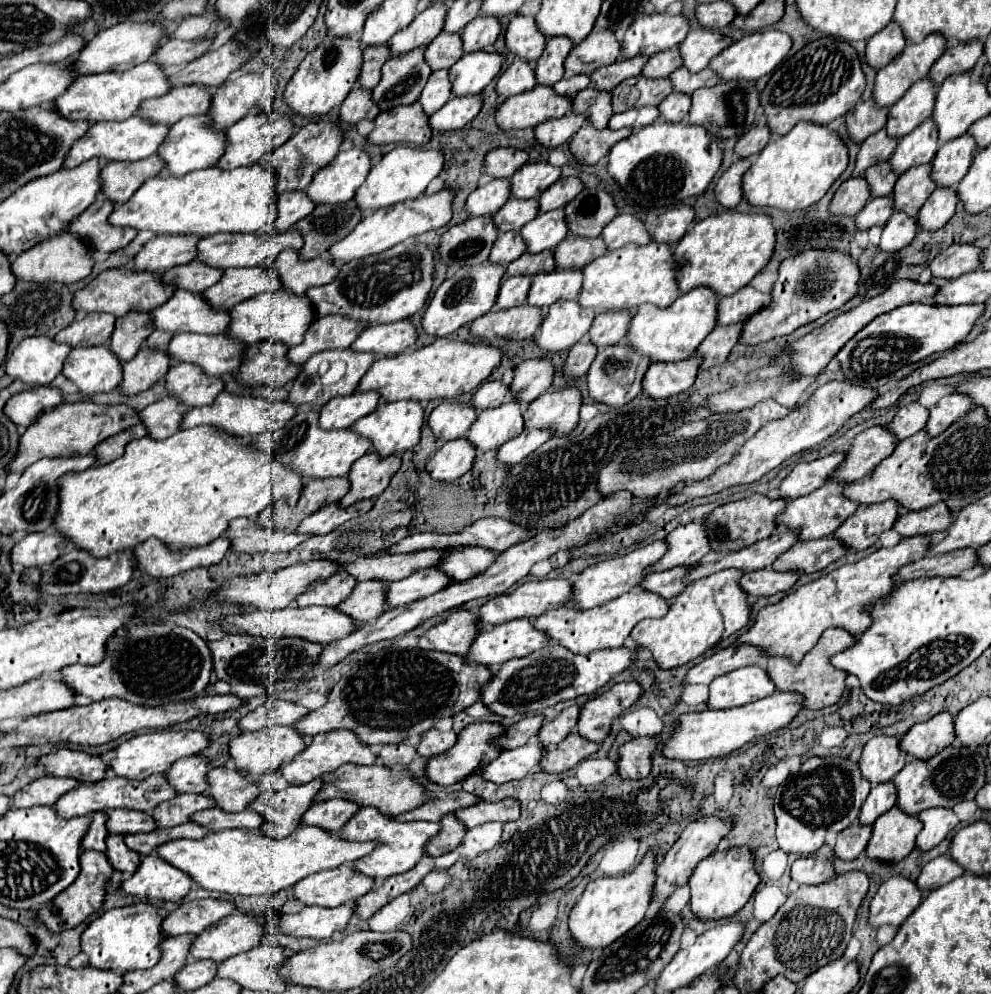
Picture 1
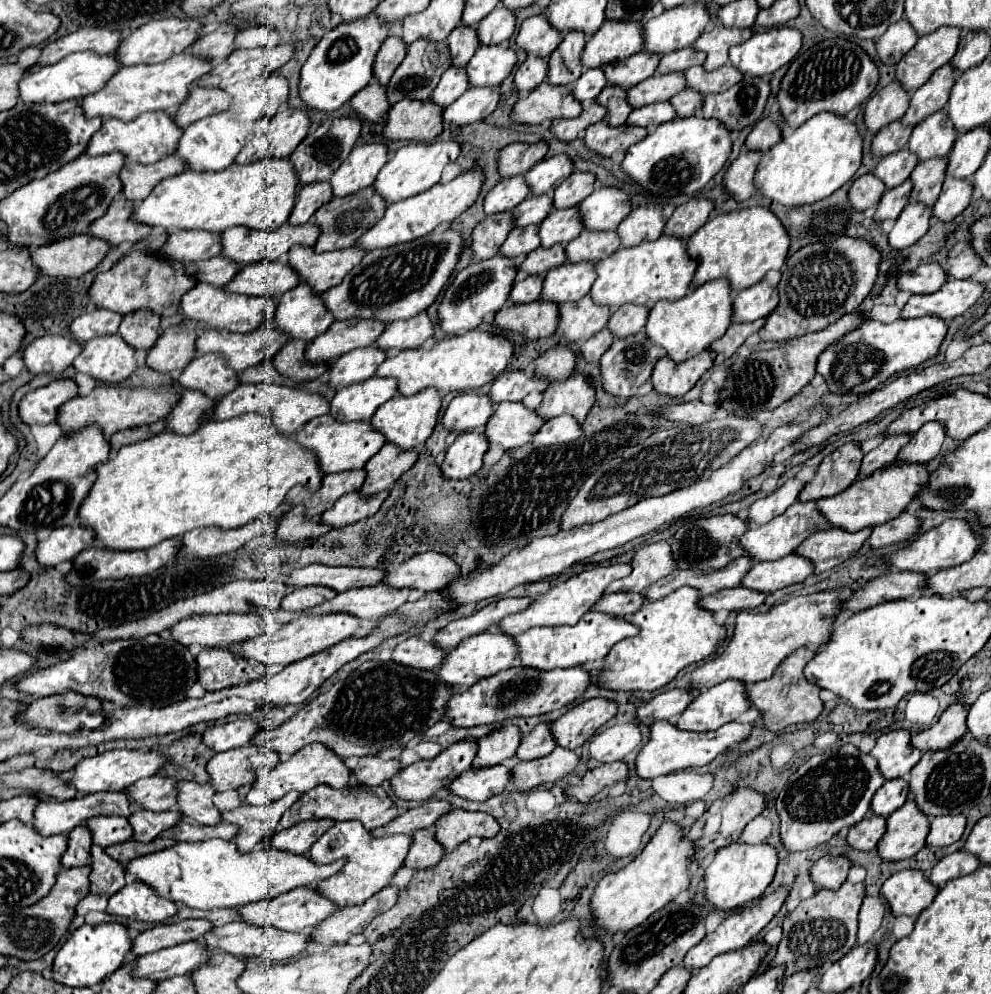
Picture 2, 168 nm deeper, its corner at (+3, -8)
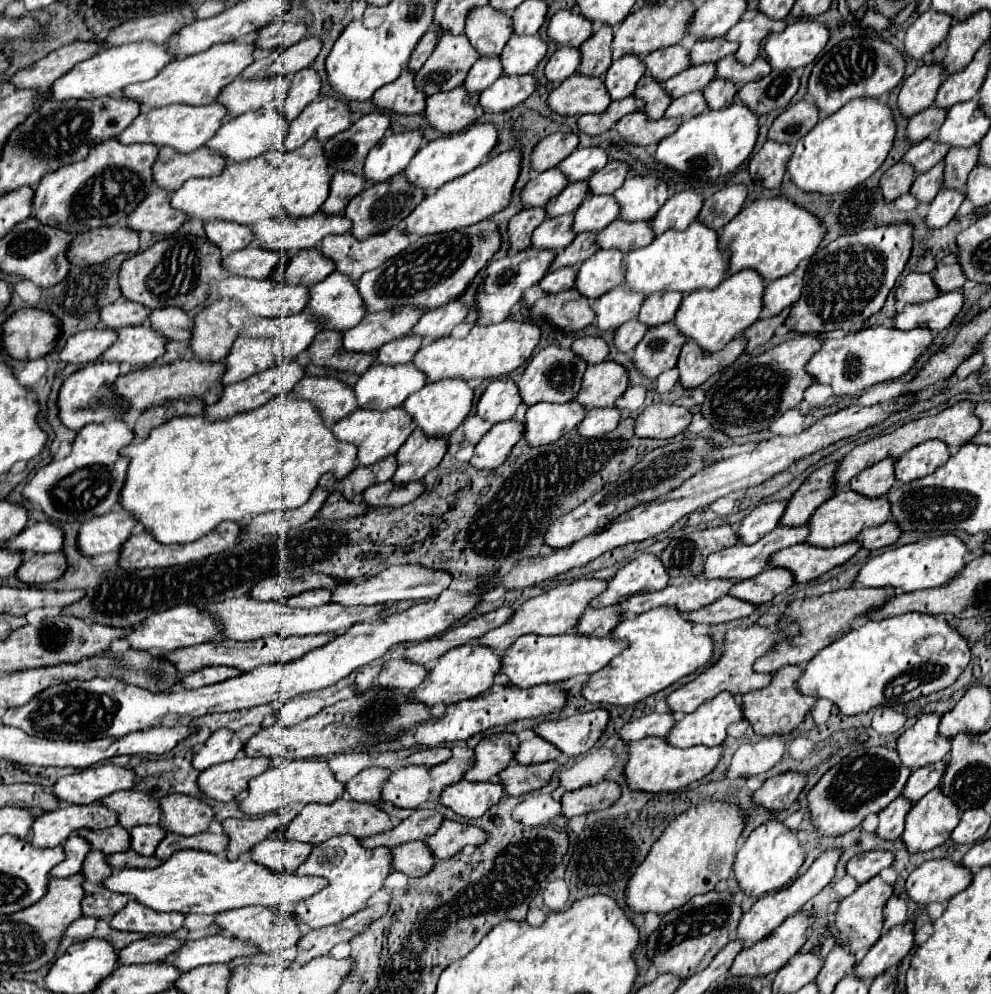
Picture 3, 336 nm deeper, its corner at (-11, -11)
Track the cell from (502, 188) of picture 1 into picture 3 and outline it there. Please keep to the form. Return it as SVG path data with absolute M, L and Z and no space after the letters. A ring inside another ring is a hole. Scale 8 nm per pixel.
M551 168L551 170L545 170L541 174L535 174L535 178L531 178L525 184L525 188L521 190L523 208L545 206L565 186L567 186L567 178L557 168Z

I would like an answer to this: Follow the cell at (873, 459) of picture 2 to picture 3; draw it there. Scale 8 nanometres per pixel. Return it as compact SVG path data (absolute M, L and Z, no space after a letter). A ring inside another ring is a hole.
M887 458L875 464L873 468L863 470L859 476L851 478L851 490L869 498L885 496L895 484L895 462L897 458Z

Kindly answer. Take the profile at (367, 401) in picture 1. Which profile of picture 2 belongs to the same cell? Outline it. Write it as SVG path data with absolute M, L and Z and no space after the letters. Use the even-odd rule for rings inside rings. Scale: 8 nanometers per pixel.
M371 377L357 385L337 389L331 401L331 415L339 421L369 421L377 407L397 393L397 379Z

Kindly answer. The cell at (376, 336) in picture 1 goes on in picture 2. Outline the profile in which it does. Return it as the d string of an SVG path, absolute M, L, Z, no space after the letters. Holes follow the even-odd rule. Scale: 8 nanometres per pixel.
M427 311L419 313L417 317L405 321L393 321L387 325L383 335L377 339L375 345L387 351L403 351L403 349L417 349L429 337L433 337L433 321L429 319Z

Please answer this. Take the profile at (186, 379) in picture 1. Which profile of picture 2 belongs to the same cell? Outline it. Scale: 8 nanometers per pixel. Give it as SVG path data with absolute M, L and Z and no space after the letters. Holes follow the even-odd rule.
M215 353L195 357L179 377L185 389L199 389L211 399L221 399L239 385L239 373L229 369Z

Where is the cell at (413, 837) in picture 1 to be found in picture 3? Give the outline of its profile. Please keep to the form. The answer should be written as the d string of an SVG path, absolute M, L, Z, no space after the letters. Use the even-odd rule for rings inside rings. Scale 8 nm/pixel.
M353 834L335 836L331 840L325 840L323 844L317 844L309 858L297 868L299 876L323 876L329 880L329 886L325 886L321 892L313 894L307 900L297 902L293 908L295 918L299 924L305 924L309 928L323 928L329 924L337 924L345 920L347 916L359 912L365 902L383 888L385 878L393 870L393 854L391 848L379 846L379 848L365 848L359 838Z

